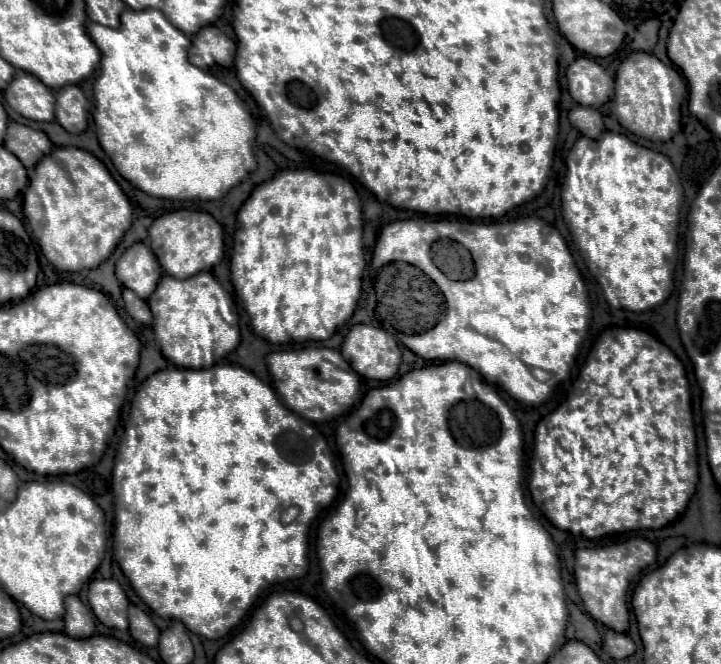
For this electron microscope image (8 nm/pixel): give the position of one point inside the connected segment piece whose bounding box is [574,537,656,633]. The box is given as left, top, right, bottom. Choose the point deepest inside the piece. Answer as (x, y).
(602, 575)

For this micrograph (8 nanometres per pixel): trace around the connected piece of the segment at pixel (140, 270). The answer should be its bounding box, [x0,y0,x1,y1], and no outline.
[116,241,162,299]

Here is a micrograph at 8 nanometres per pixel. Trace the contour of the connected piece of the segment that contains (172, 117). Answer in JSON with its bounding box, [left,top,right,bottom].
[86,9,256,199]

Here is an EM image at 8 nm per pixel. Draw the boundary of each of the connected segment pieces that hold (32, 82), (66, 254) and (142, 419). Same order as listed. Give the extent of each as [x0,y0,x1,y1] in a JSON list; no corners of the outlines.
[[4,69,54,121],[23,147,132,271],[111,364,342,639]]

